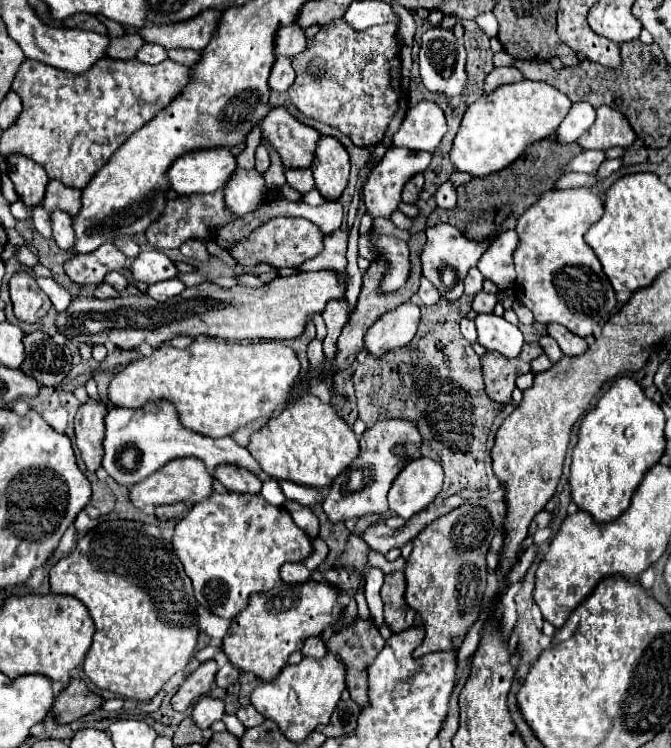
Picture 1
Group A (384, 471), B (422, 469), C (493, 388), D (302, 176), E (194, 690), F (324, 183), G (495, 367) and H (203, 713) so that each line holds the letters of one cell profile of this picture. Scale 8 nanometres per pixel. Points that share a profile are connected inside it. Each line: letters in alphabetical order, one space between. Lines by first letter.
A
B
C G
D
E
F
H

